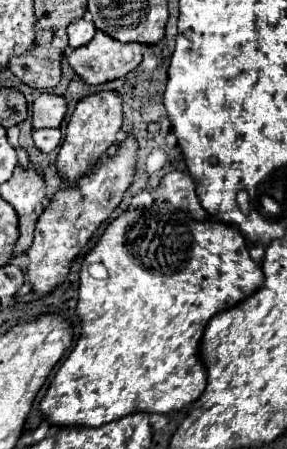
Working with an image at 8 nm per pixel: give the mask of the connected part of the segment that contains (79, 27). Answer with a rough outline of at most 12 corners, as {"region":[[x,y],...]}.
{"region":[[77,19],[67,29],[69,45],[75,49],[93,39],[95,25]]}

